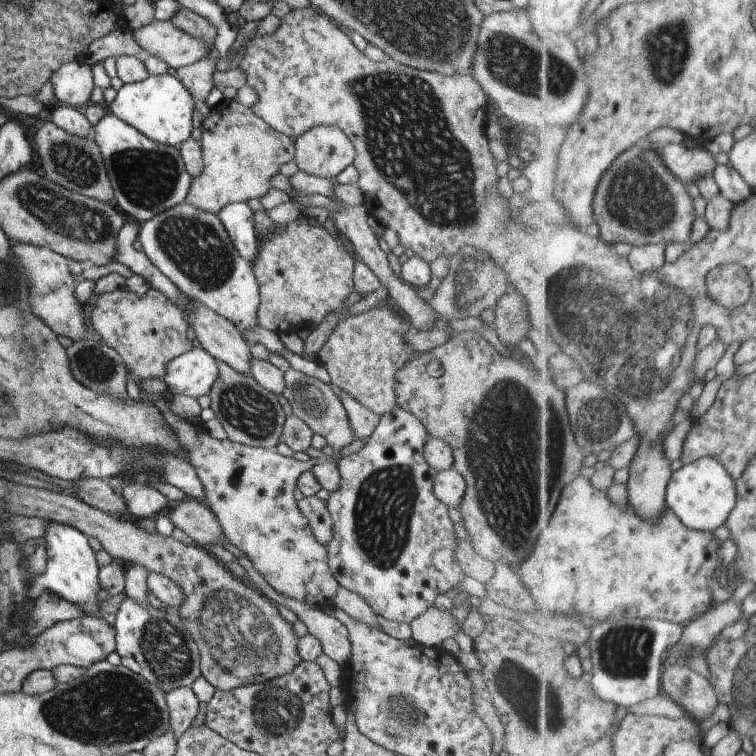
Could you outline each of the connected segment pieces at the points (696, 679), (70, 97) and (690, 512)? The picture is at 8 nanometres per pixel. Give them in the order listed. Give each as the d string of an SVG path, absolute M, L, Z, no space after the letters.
M671 666L663 670L664 695L679 704L686 715L699 723L717 708L719 696L715 694L715 688L707 678L688 666Z
M69 62L61 64L49 76L53 88L53 102L58 105L68 105L75 109L89 104L89 98L94 89L91 65L84 62Z
M713 457L701 458L699 461L693 462L693 464L683 465L676 472L673 472L666 491L667 509L673 510L687 528L709 533L717 530L720 526L726 525L737 502L738 487L736 480L732 478L727 468L717 458Z

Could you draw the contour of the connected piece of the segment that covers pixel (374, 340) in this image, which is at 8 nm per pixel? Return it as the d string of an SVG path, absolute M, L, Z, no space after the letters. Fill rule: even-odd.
M381 301L363 314L346 316L315 355L316 363L325 368L332 384L379 417L396 407L395 372L414 354L412 346L404 340L410 324L403 315L398 308Z

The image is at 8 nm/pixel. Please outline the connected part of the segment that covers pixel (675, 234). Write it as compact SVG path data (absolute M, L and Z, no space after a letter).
M646 141L635 144L630 151L623 153L603 176L595 196L595 219L600 227L601 238L607 238L616 244L629 243L634 247L648 246L651 243L669 246L673 242L691 245L691 234L695 234L695 208L687 186L682 179L668 171L667 166L655 156L655 150Z

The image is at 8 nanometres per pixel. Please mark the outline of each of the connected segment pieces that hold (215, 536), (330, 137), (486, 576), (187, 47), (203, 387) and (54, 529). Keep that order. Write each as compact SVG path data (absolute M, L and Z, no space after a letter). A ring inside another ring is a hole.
M185 498L172 503L164 514L173 527L183 531L192 543L224 548L221 541L222 537L225 538L223 530L204 502Z
M313 126L303 132L294 141L293 161L299 172L303 172L307 181L312 177L333 179L344 168L352 164L354 150L345 134L333 126Z
M462 536L457 540L453 558L457 560L457 566L461 568L464 576L471 577L482 585L489 581L495 572L494 564L484 557L479 557Z
M153 20L141 28L131 30L133 40L141 46L141 51L147 51L147 54L163 60L168 68L177 69L183 66L188 66L193 62L205 59L205 56L212 52L207 42L193 38L191 34L185 34L183 30L179 30L177 26L173 26L171 22L160 22Z
M201 346L192 347L167 362L167 372L162 378L167 386L165 396L168 397L171 392L195 399L208 395L217 374L217 360Z
M47 522L45 534L42 536L43 546L47 554L45 570L40 576L31 578L31 586L27 588L25 596L36 599L37 593L51 592L60 599L78 607L82 616L98 616L98 606L102 603L97 598L99 587L98 567L95 552L87 543L87 537L81 532L61 523Z

